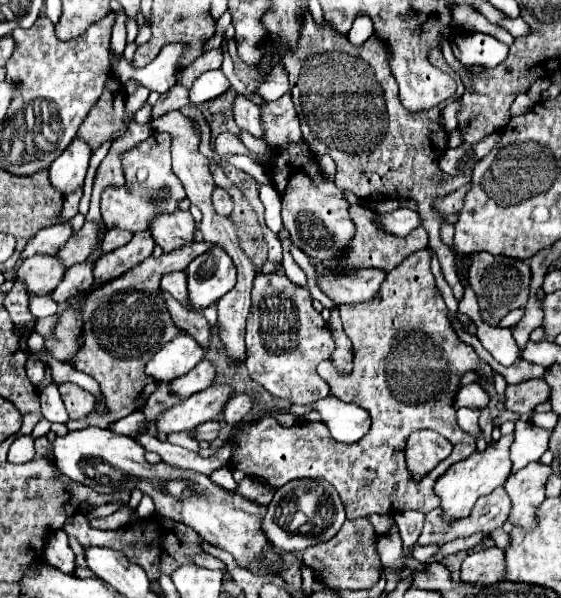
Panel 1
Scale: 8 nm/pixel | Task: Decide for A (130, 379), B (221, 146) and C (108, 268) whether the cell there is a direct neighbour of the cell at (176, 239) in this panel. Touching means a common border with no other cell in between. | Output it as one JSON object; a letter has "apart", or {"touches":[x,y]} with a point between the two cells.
{"A":{"touches":[180,247]},"B":"apart","C":{"touches":[152,236]}}

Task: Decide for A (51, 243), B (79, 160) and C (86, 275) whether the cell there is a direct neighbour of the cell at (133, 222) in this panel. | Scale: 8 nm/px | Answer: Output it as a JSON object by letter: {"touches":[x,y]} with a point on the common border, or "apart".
{"A":"apart","B":"apart","C":"apart"}

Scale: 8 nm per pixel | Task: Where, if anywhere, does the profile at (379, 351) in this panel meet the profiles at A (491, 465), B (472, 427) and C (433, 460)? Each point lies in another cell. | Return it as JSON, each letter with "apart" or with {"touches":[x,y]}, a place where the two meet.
{"A":{"touches":[445,472]},"B":{"touches":[461,427]},"C":{"touches":[437,464]}}

